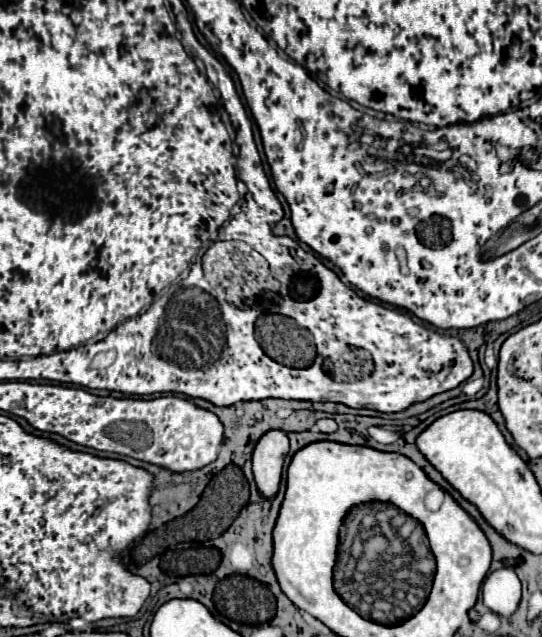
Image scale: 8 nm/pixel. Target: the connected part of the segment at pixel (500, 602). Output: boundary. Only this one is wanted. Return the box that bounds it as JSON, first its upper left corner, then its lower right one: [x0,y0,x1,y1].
[482,569,522,617]

